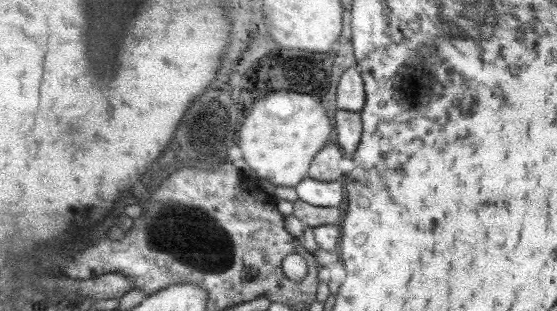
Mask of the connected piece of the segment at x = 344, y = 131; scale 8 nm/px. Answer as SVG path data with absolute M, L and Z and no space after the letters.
M334 109L337 138L341 148L348 156L359 150L363 140L363 117L358 112L341 111Z

